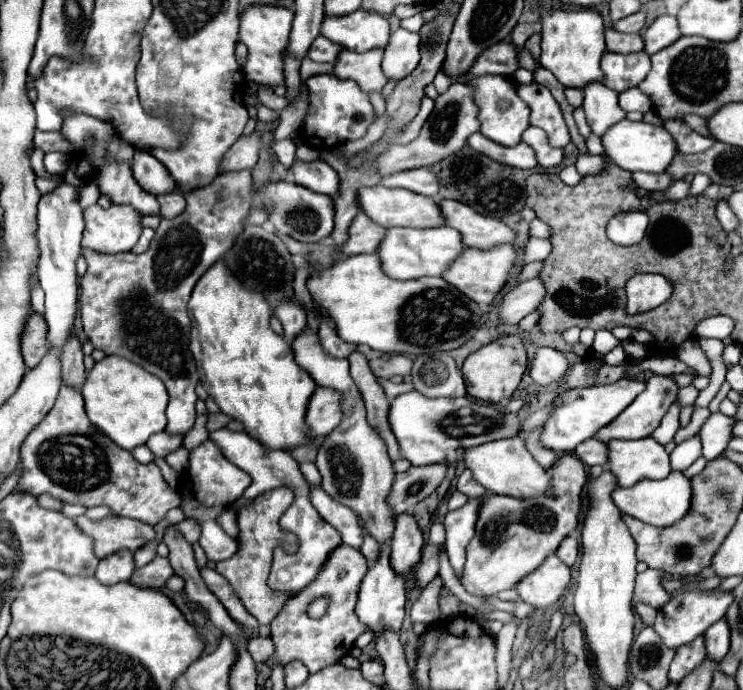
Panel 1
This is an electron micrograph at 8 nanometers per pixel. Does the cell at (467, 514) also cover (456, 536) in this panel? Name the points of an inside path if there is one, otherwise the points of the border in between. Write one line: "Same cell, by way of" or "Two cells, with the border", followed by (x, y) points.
Same cell, by way of (465, 525)

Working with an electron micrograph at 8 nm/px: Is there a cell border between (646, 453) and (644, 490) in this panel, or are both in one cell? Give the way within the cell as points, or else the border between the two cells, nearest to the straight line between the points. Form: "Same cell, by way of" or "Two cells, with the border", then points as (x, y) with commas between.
Two cells, with the border (620, 486), (629, 488), (642, 480), (664, 479), (672, 471)

